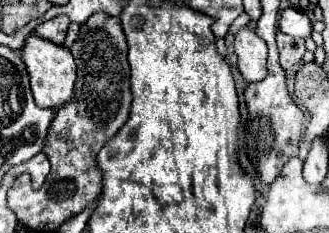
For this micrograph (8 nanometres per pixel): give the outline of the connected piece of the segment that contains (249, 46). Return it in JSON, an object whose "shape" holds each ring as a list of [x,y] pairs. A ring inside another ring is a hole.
{"shape":[[[241,28],[237,34],[235,34],[235,52],[237,52],[237,68],[241,72],[241,76],[247,80],[247,82],[259,82],[267,76],[267,44],[251,30],[251,28]]]}

